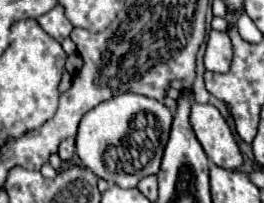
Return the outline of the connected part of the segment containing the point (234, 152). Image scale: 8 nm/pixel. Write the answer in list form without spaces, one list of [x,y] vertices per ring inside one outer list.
[[[192,102],[190,124],[206,156],[216,166],[226,170],[238,170],[242,166],[242,154],[236,138],[216,106]]]

